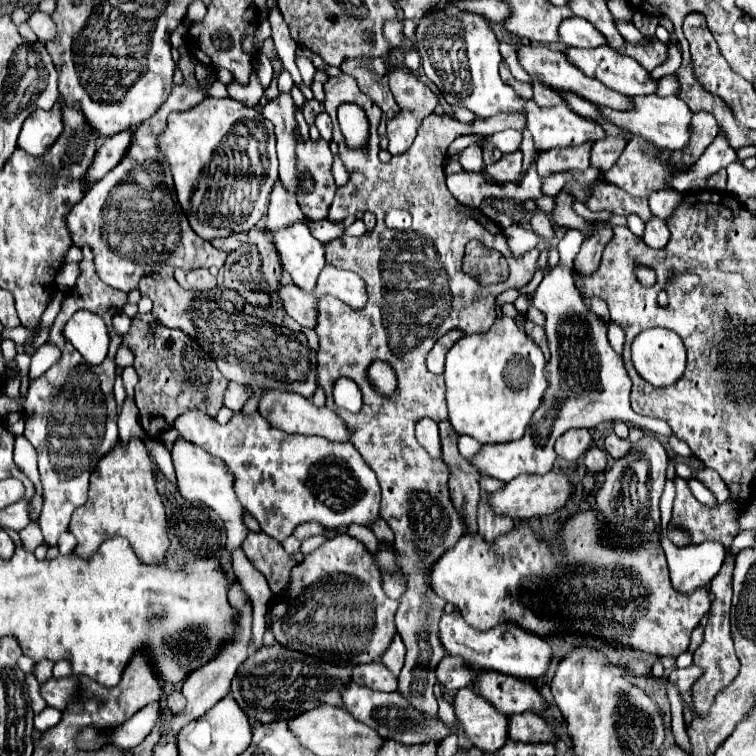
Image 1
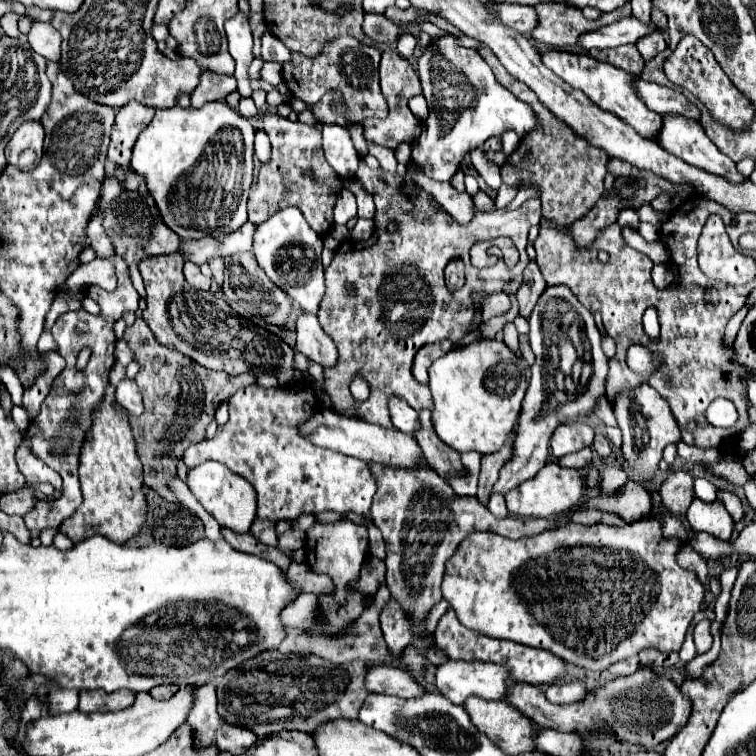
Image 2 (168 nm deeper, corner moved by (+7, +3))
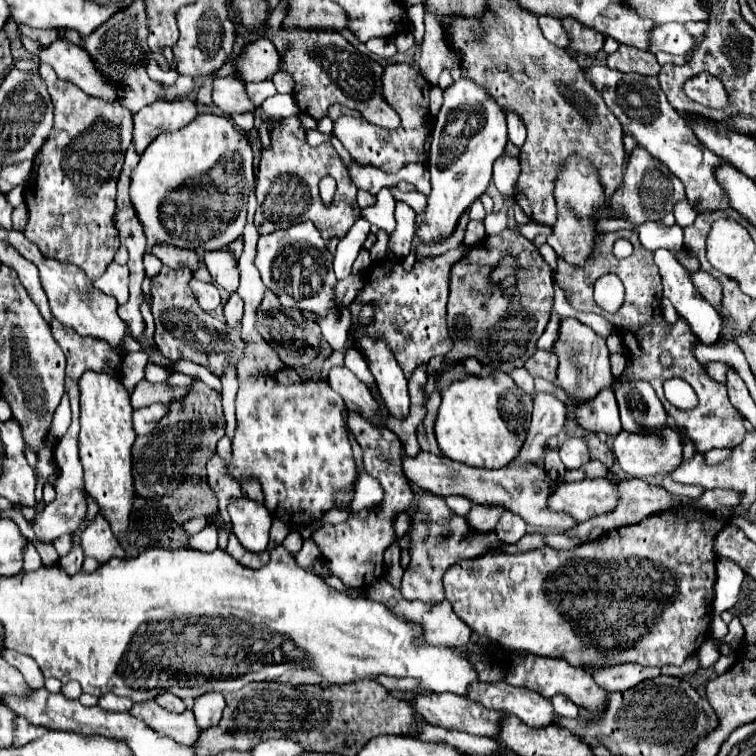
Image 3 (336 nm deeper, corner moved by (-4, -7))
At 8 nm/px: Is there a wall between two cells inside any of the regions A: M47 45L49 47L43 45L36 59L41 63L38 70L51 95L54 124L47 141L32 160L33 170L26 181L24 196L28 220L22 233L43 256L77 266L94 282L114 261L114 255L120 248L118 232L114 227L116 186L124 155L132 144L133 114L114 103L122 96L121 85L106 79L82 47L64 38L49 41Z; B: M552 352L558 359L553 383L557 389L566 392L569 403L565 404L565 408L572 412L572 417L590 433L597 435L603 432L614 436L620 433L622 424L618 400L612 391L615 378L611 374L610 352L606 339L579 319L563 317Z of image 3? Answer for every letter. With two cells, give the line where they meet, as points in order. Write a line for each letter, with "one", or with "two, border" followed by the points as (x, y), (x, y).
A: two, border (41, 64), (48, 64), (60, 78), (70, 80), (86, 94), (113, 102)
B: two, border (611, 388), (603, 388), (592, 398), (587, 399), (571, 411)

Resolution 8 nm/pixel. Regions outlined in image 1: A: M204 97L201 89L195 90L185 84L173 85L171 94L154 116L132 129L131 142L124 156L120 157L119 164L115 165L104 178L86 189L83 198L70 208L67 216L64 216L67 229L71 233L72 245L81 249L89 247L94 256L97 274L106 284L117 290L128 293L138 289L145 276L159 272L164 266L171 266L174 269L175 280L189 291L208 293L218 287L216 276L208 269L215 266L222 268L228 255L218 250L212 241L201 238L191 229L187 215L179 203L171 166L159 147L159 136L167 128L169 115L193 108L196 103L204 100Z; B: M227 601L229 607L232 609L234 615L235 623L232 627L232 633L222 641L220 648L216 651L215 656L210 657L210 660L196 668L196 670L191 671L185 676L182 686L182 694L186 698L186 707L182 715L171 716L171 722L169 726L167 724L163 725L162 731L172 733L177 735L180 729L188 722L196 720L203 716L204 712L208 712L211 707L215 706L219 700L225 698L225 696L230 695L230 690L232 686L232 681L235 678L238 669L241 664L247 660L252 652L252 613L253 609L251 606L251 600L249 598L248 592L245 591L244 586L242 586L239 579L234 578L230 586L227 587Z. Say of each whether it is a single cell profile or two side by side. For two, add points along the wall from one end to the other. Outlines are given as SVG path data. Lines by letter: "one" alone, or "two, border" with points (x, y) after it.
A: two, border (174, 269), (176, 267), (207, 269)
B: one

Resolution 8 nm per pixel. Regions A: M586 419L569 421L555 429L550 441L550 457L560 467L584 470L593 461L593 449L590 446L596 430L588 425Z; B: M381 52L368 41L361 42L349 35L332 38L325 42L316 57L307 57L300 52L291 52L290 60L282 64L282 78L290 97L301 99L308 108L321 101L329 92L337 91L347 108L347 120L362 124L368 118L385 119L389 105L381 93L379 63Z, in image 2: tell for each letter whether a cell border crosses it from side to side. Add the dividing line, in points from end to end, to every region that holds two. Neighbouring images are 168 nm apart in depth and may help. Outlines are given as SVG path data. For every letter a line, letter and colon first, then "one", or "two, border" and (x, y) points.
A: two, border (589, 447), (563, 454), (555, 460)
B: one

